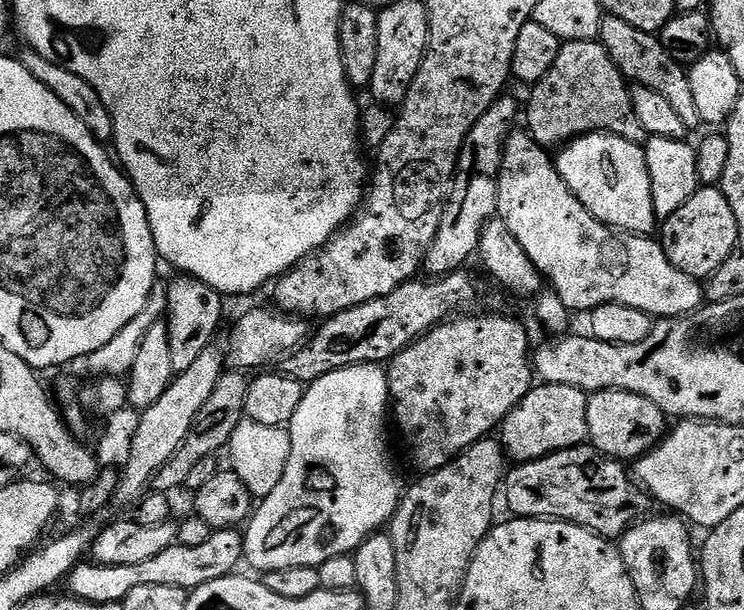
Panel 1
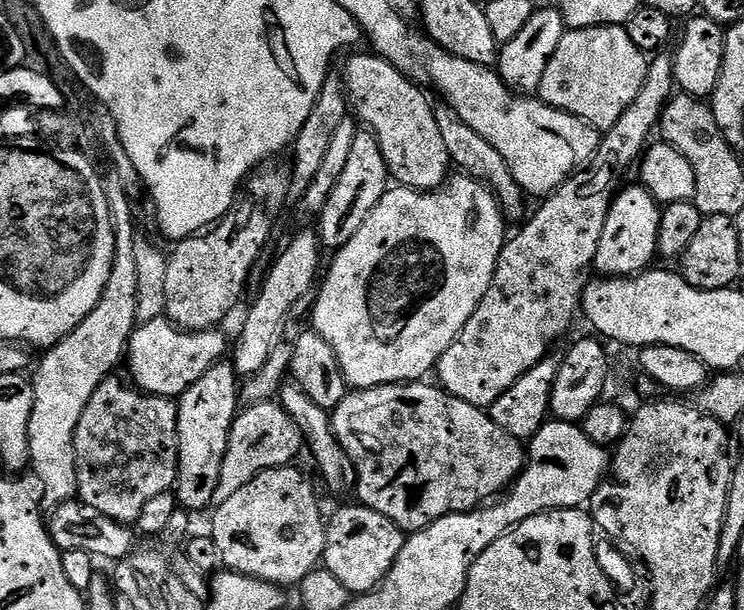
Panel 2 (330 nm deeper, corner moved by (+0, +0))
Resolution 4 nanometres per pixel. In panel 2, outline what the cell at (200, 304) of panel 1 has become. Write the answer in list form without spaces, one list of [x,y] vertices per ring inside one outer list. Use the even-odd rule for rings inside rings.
[[[221,362],[210,366],[194,386],[190,386],[179,397],[178,410],[178,470],[176,471],[176,487],[174,495],[176,503],[189,514],[200,512],[212,504],[212,494],[218,488],[218,478],[222,474],[222,458],[226,458],[226,446],[230,442],[230,430],[241,407],[240,384],[236,375],[236,367],[231,362]]]

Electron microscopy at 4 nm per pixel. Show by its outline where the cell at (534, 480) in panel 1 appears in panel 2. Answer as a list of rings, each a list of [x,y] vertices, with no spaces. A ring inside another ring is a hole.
[[[409,382],[406,384],[383,384],[373,388],[358,388],[349,391],[348,395],[342,398],[342,402],[334,409],[331,409],[332,434],[336,443],[347,456],[351,471],[356,471],[356,496],[355,499],[361,505],[378,514],[386,514],[390,522],[403,528],[405,533],[411,534],[420,532],[426,526],[430,526],[438,518],[449,516],[455,512],[473,512],[474,509],[487,505],[493,498],[499,497],[505,490],[511,488],[512,483],[520,477],[520,471],[526,463],[526,448],[518,438],[514,438],[502,426],[498,426],[492,420],[491,415],[485,409],[474,406],[470,402],[462,402],[462,398],[449,396],[443,388],[435,383]]]

